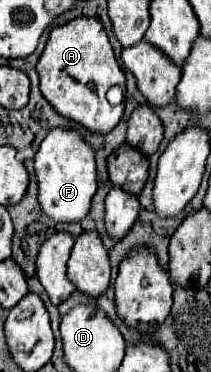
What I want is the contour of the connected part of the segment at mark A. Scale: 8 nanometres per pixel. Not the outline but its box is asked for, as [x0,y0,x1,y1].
[37,16,125,134]

